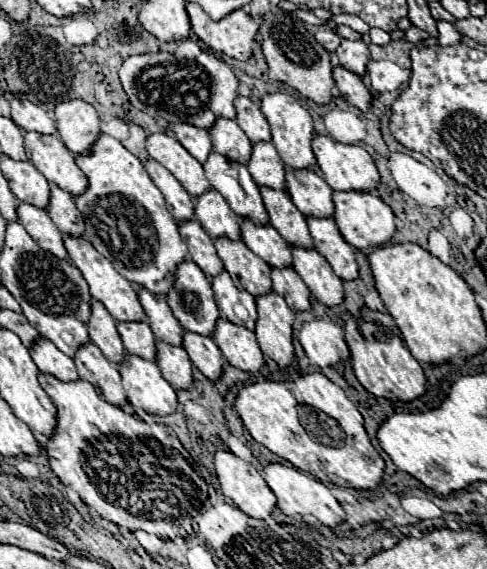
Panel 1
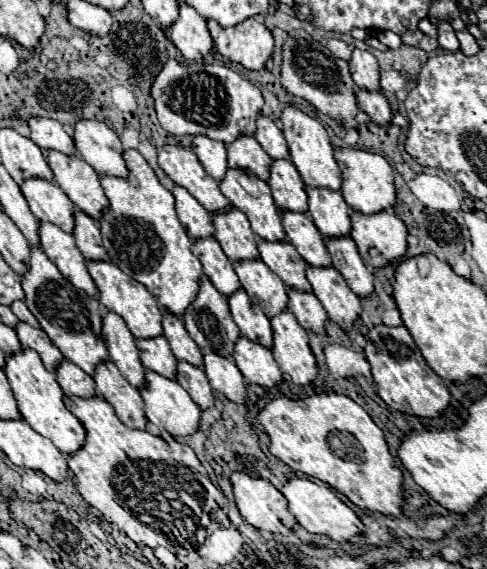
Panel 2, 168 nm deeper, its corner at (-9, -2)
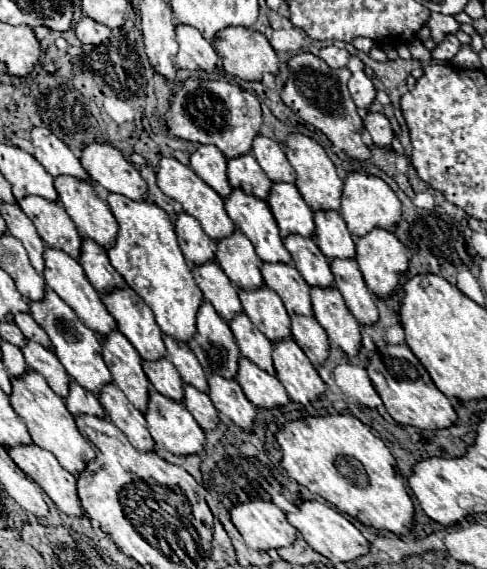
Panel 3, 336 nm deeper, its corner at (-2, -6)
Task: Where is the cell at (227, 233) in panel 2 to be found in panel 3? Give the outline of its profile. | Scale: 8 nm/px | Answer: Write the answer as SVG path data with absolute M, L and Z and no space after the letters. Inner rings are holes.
M239 228L231 236L217 240L215 260L235 286L245 290L255 290L263 286L263 278L259 272L261 260L257 258L249 238L245 238Z

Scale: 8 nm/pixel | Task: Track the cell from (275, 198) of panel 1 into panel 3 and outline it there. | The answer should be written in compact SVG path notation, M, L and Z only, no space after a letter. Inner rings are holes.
M289 234L283 238L283 244L289 250L295 268L309 286L333 286L329 260L321 254L313 238L305 238L301 234Z

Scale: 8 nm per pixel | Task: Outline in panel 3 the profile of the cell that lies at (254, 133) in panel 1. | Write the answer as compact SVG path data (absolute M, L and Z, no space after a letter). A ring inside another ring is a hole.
M267 136L253 140L253 156L273 182L295 182L295 170L287 162L283 146Z

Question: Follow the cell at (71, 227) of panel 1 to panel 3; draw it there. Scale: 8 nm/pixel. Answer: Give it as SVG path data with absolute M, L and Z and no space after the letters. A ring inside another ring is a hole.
M83 238L83 242L81 242L79 264L83 266L85 276L89 278L89 282L93 284L93 288L97 292L109 292L109 290L125 284L125 280L109 264L105 248L89 238Z

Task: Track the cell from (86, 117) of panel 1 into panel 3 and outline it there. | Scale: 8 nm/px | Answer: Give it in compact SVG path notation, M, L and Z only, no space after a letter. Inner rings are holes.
M91 142L83 146L79 160L89 178L109 192L123 194L131 200L143 200L147 196L147 184L139 170L127 162L117 148Z

